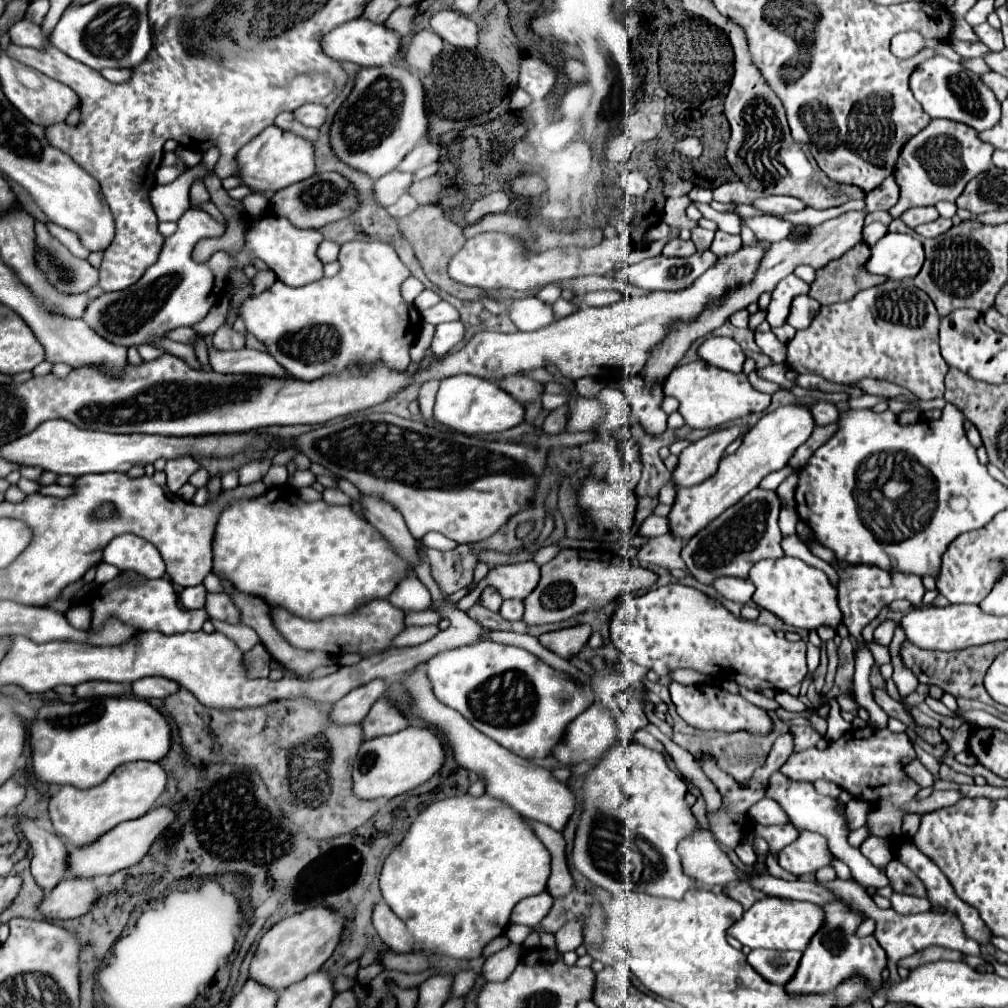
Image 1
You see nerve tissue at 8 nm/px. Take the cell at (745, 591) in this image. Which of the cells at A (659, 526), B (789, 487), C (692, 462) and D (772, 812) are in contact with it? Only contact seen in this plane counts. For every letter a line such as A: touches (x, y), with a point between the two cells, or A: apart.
A: apart
B: apart
C: apart
D: apart

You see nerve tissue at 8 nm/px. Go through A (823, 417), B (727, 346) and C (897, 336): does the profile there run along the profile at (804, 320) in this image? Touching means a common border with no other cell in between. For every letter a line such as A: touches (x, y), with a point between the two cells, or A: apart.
A: apart
B: apart
C: touches (811, 320)

